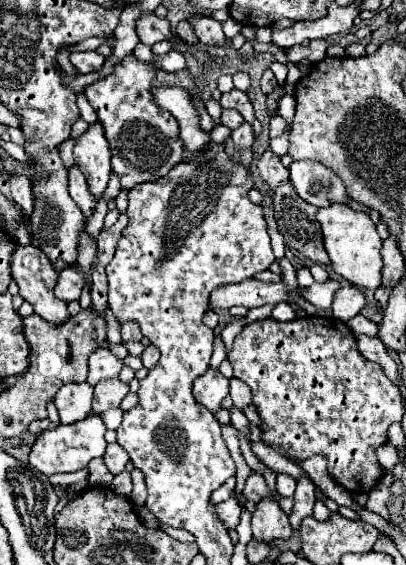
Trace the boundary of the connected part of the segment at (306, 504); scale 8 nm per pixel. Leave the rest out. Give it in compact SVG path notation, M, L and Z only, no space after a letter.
M302 475L296 481L296 493L294 493L294 507L292 507L292 515L290 515L290 525L294 531L300 529L300 521L308 515L312 515L312 507L316 503L314 497L314 483L310 481L310 477Z

